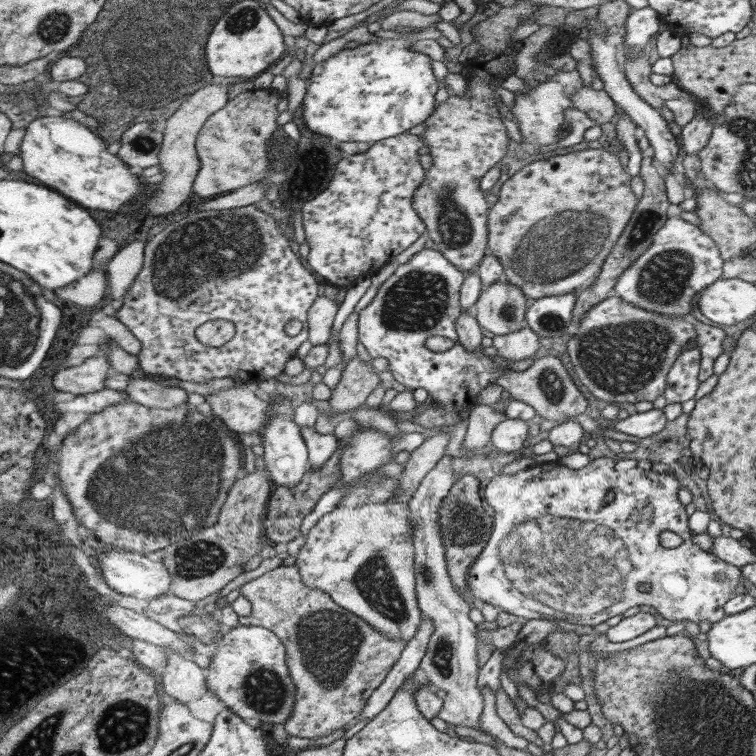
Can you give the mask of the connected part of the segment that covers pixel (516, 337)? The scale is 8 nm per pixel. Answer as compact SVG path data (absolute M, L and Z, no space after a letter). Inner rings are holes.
M524 326L516 332L495 336L492 338L492 347L497 351L499 358L515 363L533 358L539 348L537 338L535 332Z

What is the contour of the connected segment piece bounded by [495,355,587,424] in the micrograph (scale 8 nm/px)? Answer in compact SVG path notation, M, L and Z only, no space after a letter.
M552 355L537 358L523 372L509 370L502 372L495 384L501 386L502 390L506 390L513 400L528 404L534 410L535 414L544 419L545 423L548 421L557 421L559 424L572 420L573 417L582 414L587 406L587 401L579 393L575 385L573 385L560 360Z

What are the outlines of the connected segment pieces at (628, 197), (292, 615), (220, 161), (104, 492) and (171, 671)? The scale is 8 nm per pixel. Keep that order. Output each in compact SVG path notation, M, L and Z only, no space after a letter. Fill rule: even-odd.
M603 149L556 155L517 169L501 185L498 199L488 208L486 216L486 250L502 264L505 283L515 285L525 298L534 300L575 294L591 285L638 203L629 189L629 179L619 159Z
M279 565L259 578L244 583L239 589L240 595L250 602L250 617L258 618L259 626L272 632L283 645L284 661L296 690L291 714L283 724L289 737L315 740L342 728L349 720L357 717L365 701L386 678L406 645L401 639L388 639L380 635L379 631L335 604L328 594L318 588L307 587L302 583L295 565Z
M278 83L265 89L251 89L239 93L205 121L195 139L199 168L192 182L195 198L203 200L233 192L242 186L267 178L271 165L265 140L275 132L278 114Z
M128 399L115 405L109 405L103 411L87 414L78 421L78 426L69 436L62 440L62 445L55 454L58 469L56 477L62 492L68 500L72 512L81 520L81 524L93 530L96 539L104 544L110 544L111 549L122 550L129 553L155 552L156 549L167 548L172 541L183 540L183 537L191 536L192 533L199 532L201 527L212 525L218 514L218 510L227 496L229 488L235 481L235 473L240 468L239 453L235 448L233 434L225 428L225 424L219 417L213 414L203 416L198 411L193 410L194 406L184 402L180 406L171 409L157 409L155 407L145 407Z
M161 646L167 656L165 671L161 674L161 686L167 696L185 704L206 692L205 670L194 666L191 659L179 656L170 648Z

